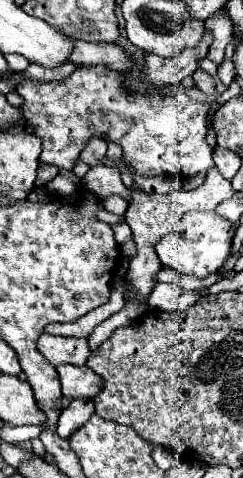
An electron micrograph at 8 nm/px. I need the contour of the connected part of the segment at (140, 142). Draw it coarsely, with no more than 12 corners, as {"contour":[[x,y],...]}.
{"contour":[[117,71],[23,79],[41,161],[73,169],[87,139],[141,175],[213,167],[207,103],[125,93]]}

